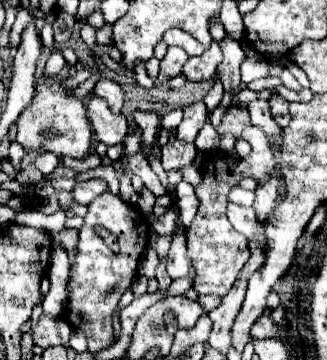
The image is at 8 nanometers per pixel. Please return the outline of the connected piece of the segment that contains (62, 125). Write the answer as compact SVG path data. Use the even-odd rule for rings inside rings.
M40 76L36 80L34 98L16 120L16 128L18 128L16 142L24 148L26 154L52 152L56 156L72 156L72 158L88 156L92 128L86 116L86 104L84 100L76 98L72 88L64 86L62 78L58 76L52 76L52 78Z

